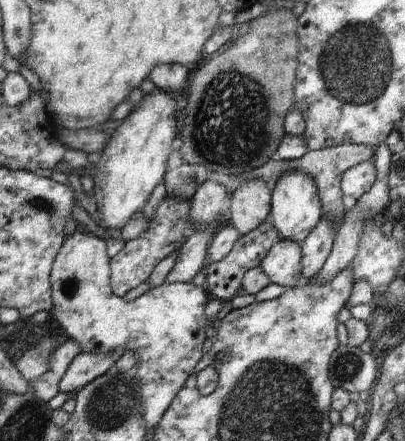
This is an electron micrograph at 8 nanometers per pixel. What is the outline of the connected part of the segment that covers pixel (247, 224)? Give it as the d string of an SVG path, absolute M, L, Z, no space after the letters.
M262 179L238 185L229 198L230 223L238 235L246 235L267 219L271 191Z

